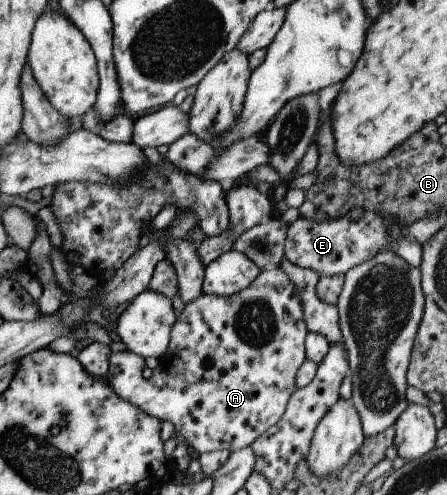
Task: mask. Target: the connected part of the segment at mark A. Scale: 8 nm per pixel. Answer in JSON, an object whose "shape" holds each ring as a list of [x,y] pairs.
{"shape":[[[279,267],[264,269],[250,287],[232,297],[203,293],[192,303],[185,304],[174,322],[164,358],[154,369],[154,377],[142,379],[146,368],[144,357],[125,349],[111,352],[105,378],[124,401],[162,422],[170,421],[175,433],[198,453],[218,450],[234,453],[251,447],[258,437],[282,419],[288,400],[297,389],[296,373],[307,358],[307,332],[300,293],[293,291],[288,275]]]}

